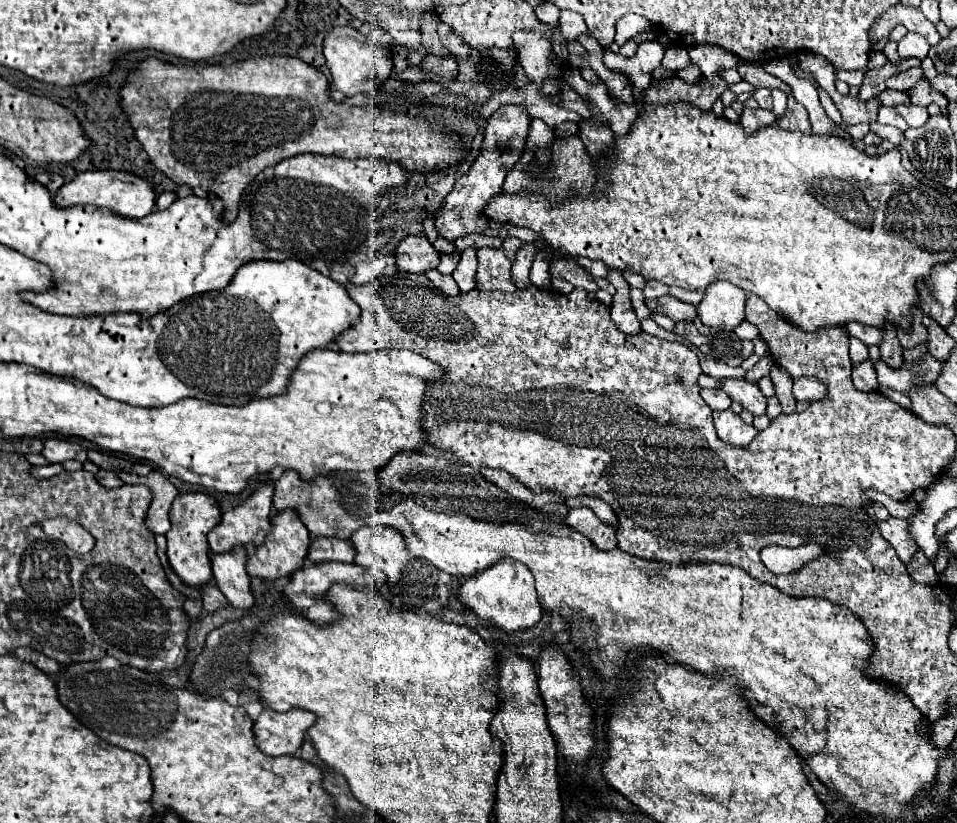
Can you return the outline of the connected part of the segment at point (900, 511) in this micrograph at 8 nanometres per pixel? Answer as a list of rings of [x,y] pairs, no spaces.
[[[867,491],[867,495],[869,495],[871,501],[879,501],[881,505],[885,505],[887,511],[889,511],[893,517],[905,517],[905,519],[907,519],[909,513],[915,515],[915,505],[917,505],[917,503],[915,503],[913,499],[909,499],[909,501],[893,501],[889,495],[883,495],[883,493],[879,493],[879,491]]]

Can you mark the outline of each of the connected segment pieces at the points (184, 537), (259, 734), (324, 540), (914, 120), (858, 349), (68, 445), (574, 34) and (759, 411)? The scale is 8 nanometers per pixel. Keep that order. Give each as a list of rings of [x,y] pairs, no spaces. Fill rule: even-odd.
[[[187,493],[181,497],[175,497],[171,513],[171,529],[165,533],[167,537],[167,557],[173,567],[173,571],[179,575],[179,579],[195,589],[201,589],[201,585],[207,585],[213,577],[211,571],[211,559],[209,559],[209,545],[207,545],[207,533],[221,521],[219,507],[213,497],[203,493]]]
[[[263,707],[253,725],[255,743],[265,755],[295,755],[303,745],[307,729],[315,723],[315,715],[307,709],[289,709],[285,713]]]
[[[317,537],[311,541],[307,559],[311,563],[323,563],[323,561],[339,561],[339,563],[353,563],[355,549],[349,541],[341,541],[335,537]]]
[[[899,105],[897,111],[907,121],[909,127],[921,127],[929,119],[927,109],[919,107],[919,105]]]
[[[851,337],[851,359],[853,363],[861,363],[869,359],[869,347],[855,337]]]
[[[47,437],[41,453],[49,463],[63,463],[69,459],[77,459],[81,463],[87,461],[85,445],[81,445],[75,439],[65,439],[65,437]]]
[[[561,11],[561,15],[559,15],[559,31],[561,31],[563,39],[569,43],[569,41],[575,41],[581,33],[585,33],[587,25],[585,25],[585,21],[583,21],[583,17],[579,13]]]
[[[727,379],[721,381],[721,389],[737,403],[741,403],[743,409],[749,409],[753,415],[763,415],[767,407],[767,399],[761,395],[757,383],[751,383],[747,379]]]

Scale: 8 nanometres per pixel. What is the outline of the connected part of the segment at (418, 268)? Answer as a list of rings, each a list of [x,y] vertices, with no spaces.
[[[425,235],[405,237],[399,243],[395,257],[399,271],[407,271],[407,273],[425,273],[429,269],[437,269],[439,265],[439,253]]]

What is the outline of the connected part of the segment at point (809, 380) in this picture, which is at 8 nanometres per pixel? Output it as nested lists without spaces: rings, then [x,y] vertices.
[[[801,377],[793,381],[793,395],[797,401],[815,401],[825,395],[825,385],[813,377]]]

